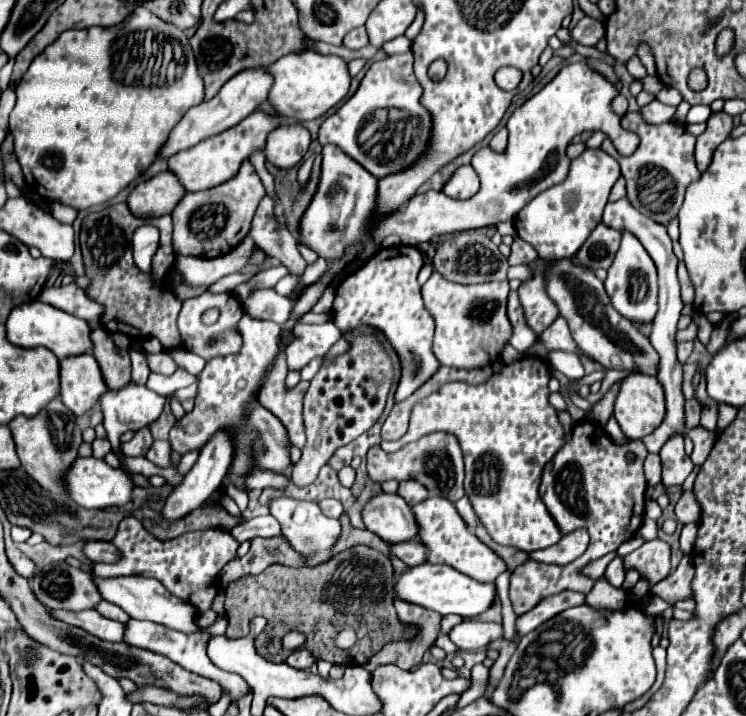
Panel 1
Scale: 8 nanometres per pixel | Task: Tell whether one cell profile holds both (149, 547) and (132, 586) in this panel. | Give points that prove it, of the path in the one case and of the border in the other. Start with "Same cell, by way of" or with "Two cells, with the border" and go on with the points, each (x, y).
Two cells, with the border (94, 576), (113, 578), (140, 575), (157, 579), (167, 588), (169, 593), (191, 603), (198, 613)

